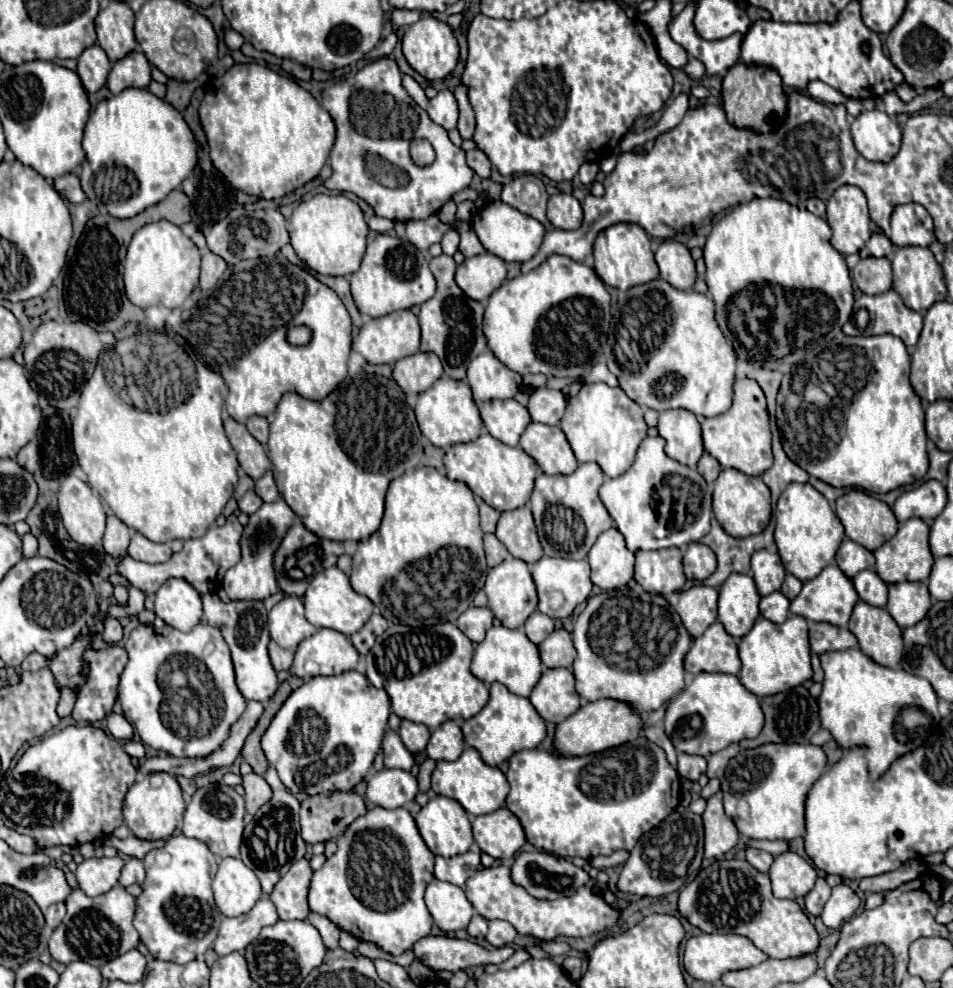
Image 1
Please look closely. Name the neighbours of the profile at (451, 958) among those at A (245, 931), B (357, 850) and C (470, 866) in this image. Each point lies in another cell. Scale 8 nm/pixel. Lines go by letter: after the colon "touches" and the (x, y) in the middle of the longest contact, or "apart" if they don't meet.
A: apart
B: touches (419, 939)
C: apart

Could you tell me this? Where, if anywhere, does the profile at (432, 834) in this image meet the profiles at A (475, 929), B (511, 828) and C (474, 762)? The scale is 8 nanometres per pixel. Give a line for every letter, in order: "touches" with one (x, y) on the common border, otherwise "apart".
A: apart
B: touches (472, 832)
C: touches (455, 801)

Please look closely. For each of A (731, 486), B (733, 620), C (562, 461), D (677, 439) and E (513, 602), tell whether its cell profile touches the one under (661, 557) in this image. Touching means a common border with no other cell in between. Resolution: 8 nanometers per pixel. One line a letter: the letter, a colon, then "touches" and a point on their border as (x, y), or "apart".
A: apart
B: apart
C: apart
D: apart
E: apart

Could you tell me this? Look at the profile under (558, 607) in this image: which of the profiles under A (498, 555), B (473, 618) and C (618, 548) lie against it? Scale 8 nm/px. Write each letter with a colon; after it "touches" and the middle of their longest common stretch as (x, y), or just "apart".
A: apart
B: apart
C: touches (590, 573)

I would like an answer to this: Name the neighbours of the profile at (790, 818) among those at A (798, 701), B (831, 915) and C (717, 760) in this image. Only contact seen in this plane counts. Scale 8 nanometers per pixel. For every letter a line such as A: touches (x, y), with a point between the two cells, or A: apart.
A: touches (776, 743)
B: apart
C: touches (728, 763)

